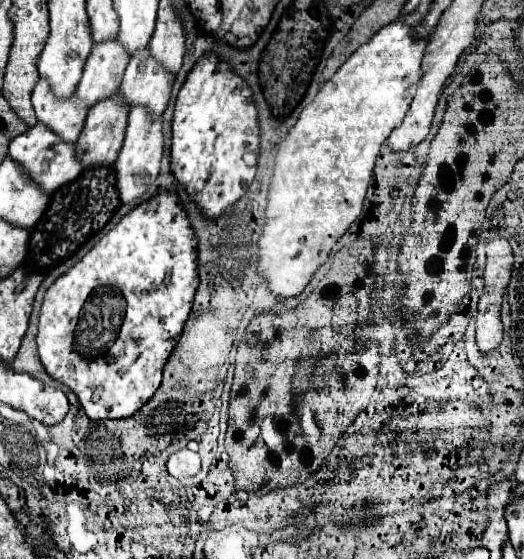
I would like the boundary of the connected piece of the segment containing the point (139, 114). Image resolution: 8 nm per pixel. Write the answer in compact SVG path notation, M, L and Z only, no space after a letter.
M137 107L129 113L127 121L127 133L123 147L119 151L117 161L113 163L115 173L115 187L119 191L121 203L131 203L147 193L147 189L153 185L153 181L159 175L159 161L163 153L163 133L161 133L161 119L151 123L147 121L147 111L143 107Z

